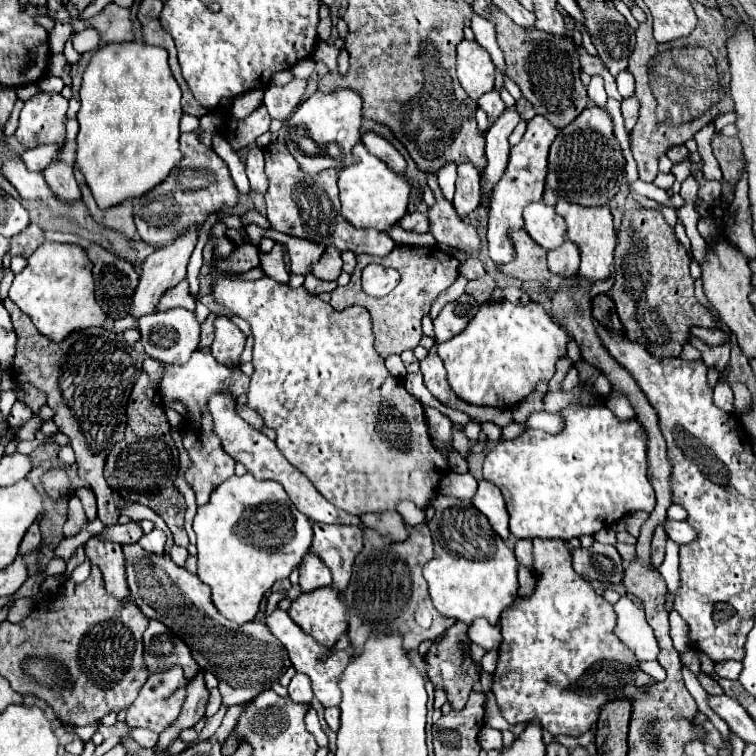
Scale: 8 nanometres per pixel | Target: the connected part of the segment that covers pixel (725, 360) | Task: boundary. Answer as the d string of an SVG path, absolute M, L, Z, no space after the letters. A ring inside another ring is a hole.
M692 337L690 342L695 348L697 348L701 352L701 359L707 367L713 366L715 369L718 369L718 371L724 372L725 367L728 365L730 361L730 344L726 343L719 346L713 346L712 352L710 347L710 352L708 352L707 345L699 344L698 338Z

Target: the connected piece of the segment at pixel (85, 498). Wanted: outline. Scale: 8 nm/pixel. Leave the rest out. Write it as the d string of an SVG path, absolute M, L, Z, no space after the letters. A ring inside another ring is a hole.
M80 487L80 489L76 489L76 497L82 499L88 521L94 521L96 519L96 497L94 497L94 493L88 487Z

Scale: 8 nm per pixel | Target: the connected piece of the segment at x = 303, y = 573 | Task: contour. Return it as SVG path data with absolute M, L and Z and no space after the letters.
M304 555L304 561L300 563L300 591L302 593L310 593L318 587L328 587L332 585L332 573L328 571L328 567L324 567L324 563L320 563L320 559L316 559L316 555Z

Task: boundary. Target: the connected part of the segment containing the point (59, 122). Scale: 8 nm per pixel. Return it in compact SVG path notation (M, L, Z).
M38 93L24 103L20 113L20 123L16 129L16 139L24 147L58 145L58 153L66 143L66 109L68 99L60 93Z

